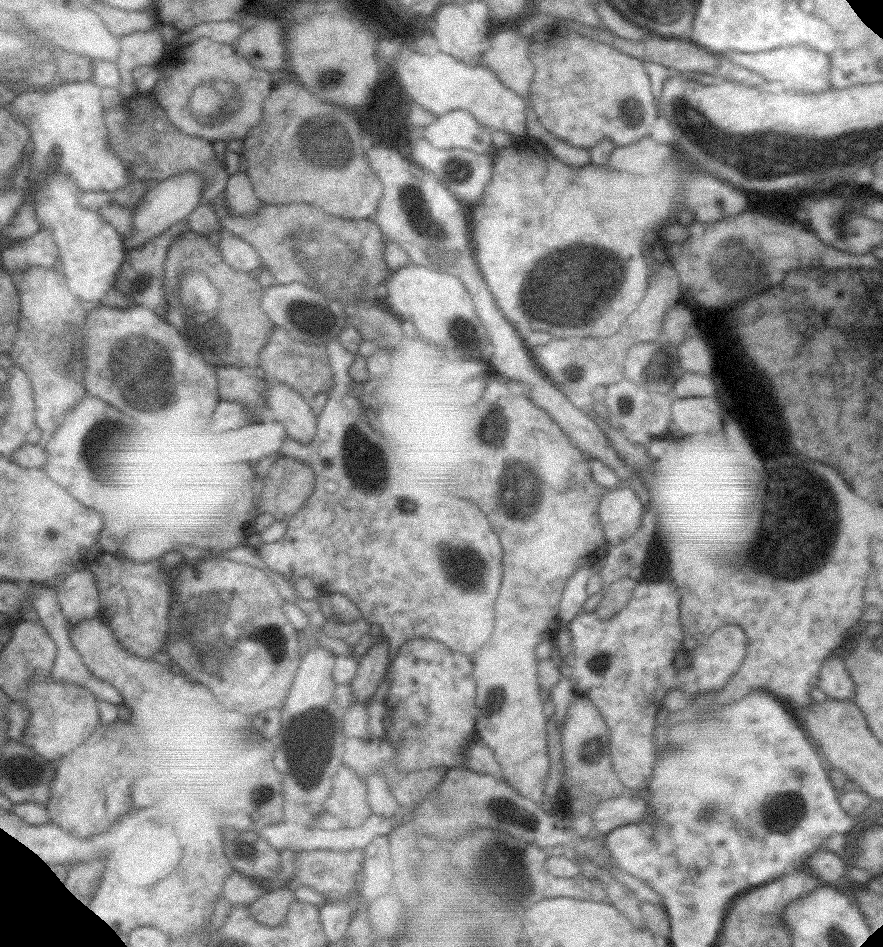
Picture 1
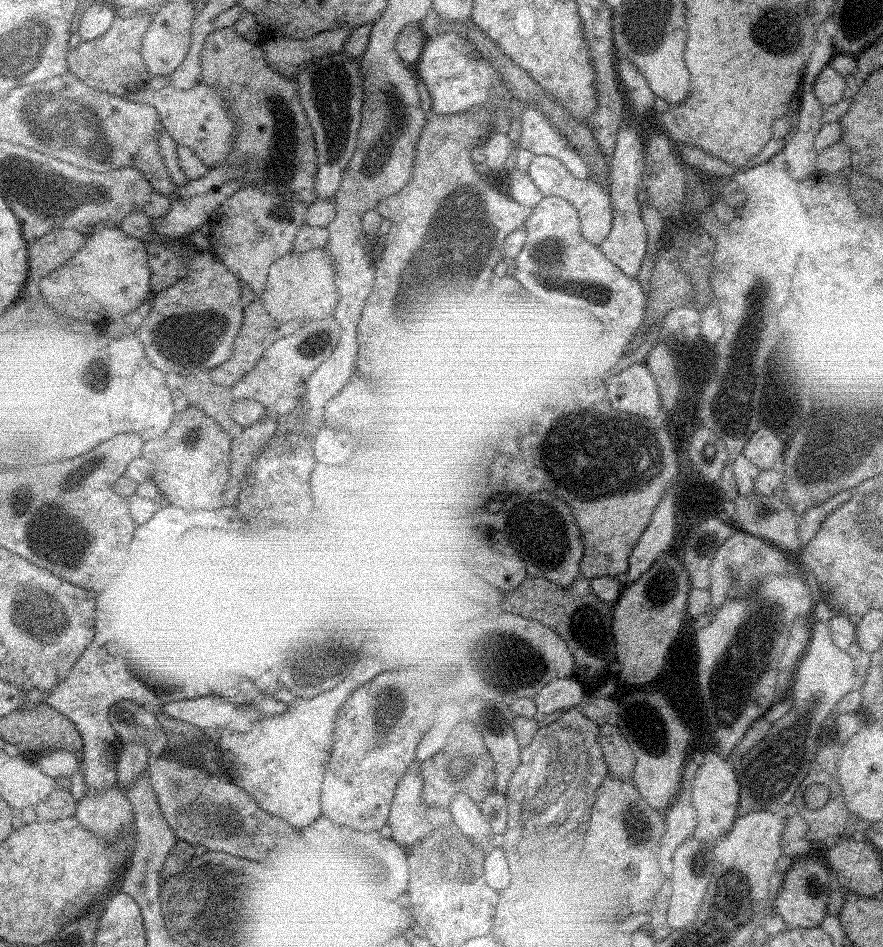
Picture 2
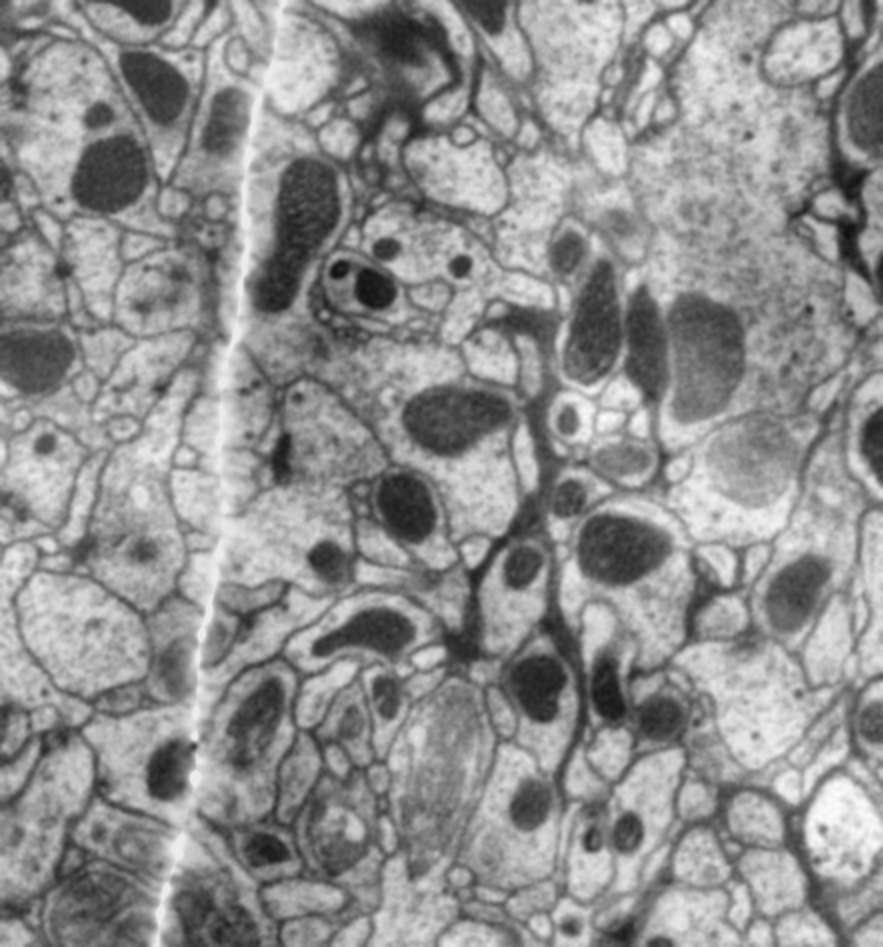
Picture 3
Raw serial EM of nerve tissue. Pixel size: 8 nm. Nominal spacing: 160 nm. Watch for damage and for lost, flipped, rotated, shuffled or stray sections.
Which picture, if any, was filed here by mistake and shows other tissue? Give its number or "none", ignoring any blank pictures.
none

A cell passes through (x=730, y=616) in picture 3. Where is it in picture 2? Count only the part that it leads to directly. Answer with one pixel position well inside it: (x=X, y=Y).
(x=773, y=770)

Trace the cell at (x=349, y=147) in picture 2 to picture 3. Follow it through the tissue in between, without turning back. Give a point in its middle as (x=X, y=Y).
(x=162, y=85)

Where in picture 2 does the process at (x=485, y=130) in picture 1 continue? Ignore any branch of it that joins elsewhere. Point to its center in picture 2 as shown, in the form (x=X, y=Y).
(x=716, y=792)

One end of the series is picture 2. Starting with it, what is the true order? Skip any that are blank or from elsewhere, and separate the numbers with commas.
2, 3, 1

